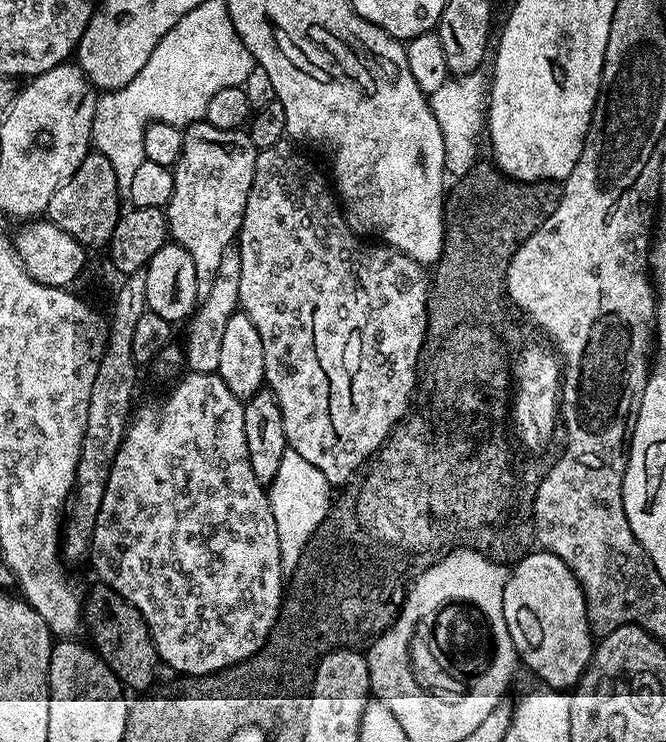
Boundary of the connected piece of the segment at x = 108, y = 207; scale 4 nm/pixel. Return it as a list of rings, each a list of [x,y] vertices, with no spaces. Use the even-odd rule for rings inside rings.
[[[89,151],[87,158],[74,170],[74,174],[50,198],[47,219],[57,224],[66,234],[70,234],[85,249],[92,250],[107,245],[110,234],[114,234],[114,226],[120,220],[122,211],[122,189],[118,186],[114,166],[100,152]]]

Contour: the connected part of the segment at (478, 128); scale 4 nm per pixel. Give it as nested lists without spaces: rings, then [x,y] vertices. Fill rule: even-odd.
[[[483,71],[451,77],[438,90],[429,93],[429,104],[442,131],[444,169],[454,178],[465,176],[478,162],[478,138],[483,135],[490,84]]]

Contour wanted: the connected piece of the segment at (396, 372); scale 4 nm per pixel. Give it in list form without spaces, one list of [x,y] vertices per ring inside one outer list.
[[[281,142],[269,148],[261,148],[256,154],[254,182],[246,198],[246,210],[238,237],[242,258],[242,282],[238,285],[240,308],[248,315],[250,322],[254,322],[258,338],[262,338],[262,350],[266,354],[264,367],[266,387],[272,391],[274,398],[278,398],[278,406],[282,410],[282,426],[286,430],[289,449],[302,454],[302,458],[306,458],[310,466],[318,466],[318,470],[322,470],[329,485],[344,486],[351,481],[348,479],[352,475],[355,477],[365,467],[369,457],[378,452],[381,436],[384,436],[392,419],[396,419],[403,411],[408,389],[416,382],[420,351],[424,349],[424,338],[428,334],[430,276],[425,265],[402,254],[397,248],[390,248],[379,242],[369,242],[353,232],[352,227],[344,221],[344,212],[335,191],[330,187],[329,177],[325,173],[323,176],[302,153],[295,152],[291,146],[293,147],[291,143]]]

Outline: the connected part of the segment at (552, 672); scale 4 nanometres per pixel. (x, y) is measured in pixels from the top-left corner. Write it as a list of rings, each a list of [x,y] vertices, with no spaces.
[[[529,551],[514,564],[502,606],[519,663],[525,664],[541,685],[553,690],[575,688],[592,657],[594,633],[586,618],[584,591],[566,562],[552,552]]]

